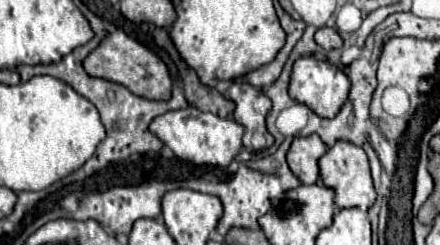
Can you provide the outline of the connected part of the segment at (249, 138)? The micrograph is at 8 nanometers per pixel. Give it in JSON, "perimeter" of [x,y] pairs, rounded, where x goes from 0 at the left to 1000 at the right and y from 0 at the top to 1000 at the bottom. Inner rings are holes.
{"perimeter":[[[527,339],[518,363],[518,404],[536,420],[532,494],[559,527],[550,559],[555,600],[586,620],[618,596],[623,559],[605,522],[605,461],[618,429],[614,404],[568,339]]]}

